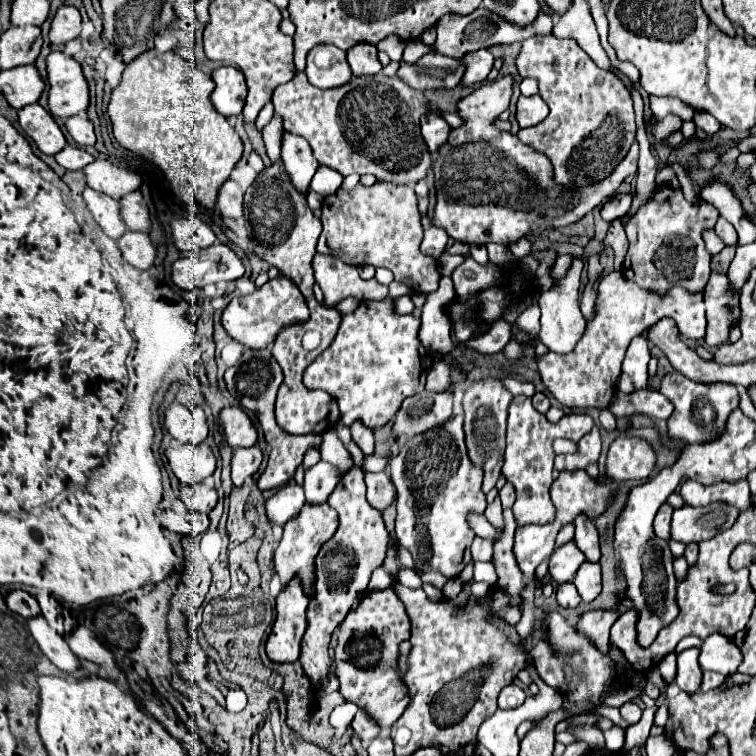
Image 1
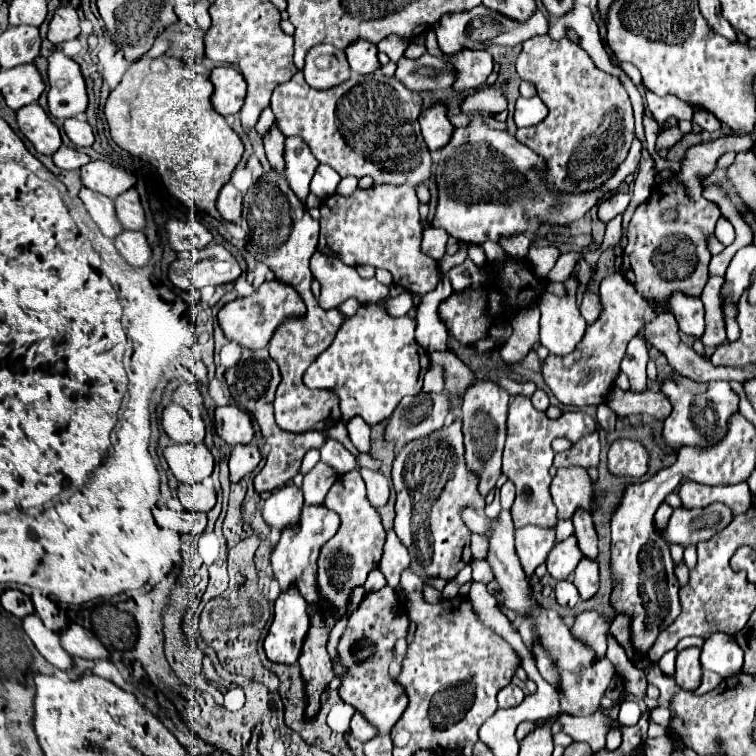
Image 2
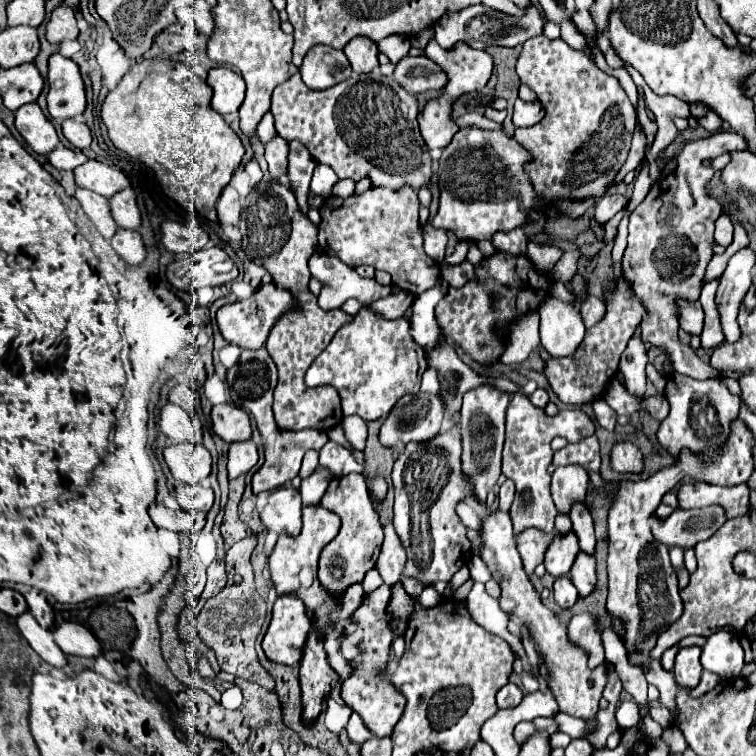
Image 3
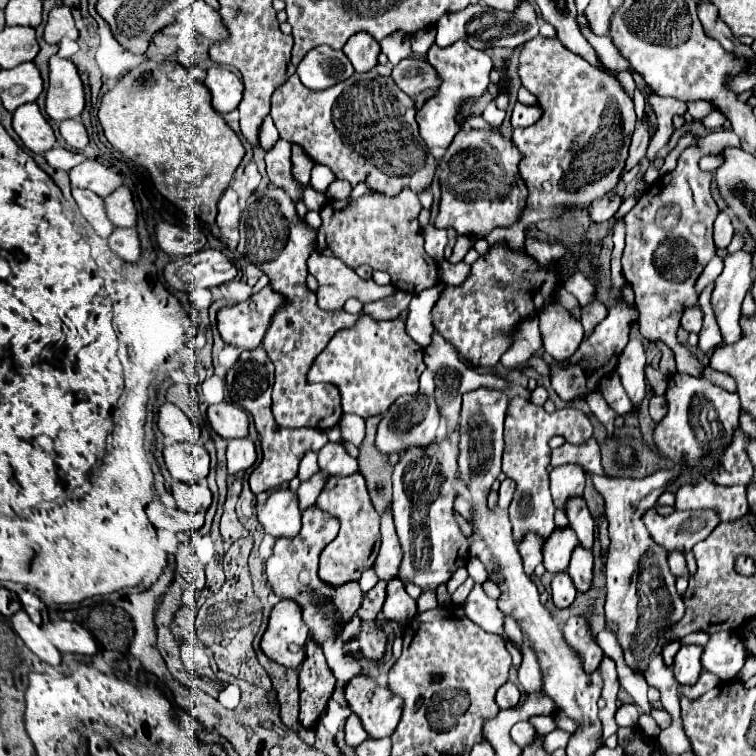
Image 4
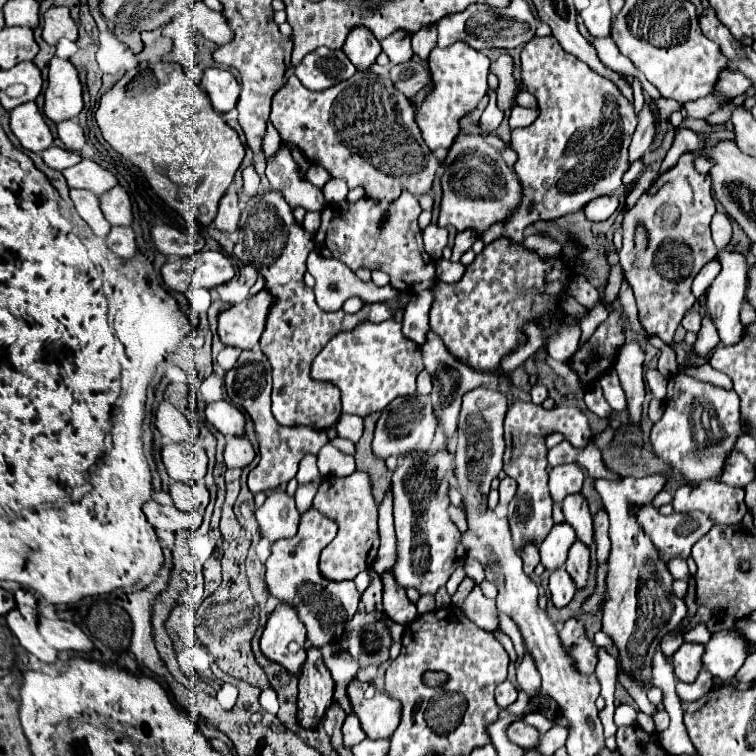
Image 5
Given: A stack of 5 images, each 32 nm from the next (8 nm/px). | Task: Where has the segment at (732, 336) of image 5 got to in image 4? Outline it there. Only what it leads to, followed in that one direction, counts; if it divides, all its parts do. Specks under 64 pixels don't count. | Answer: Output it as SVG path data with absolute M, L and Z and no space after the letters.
M726 250L722 258L724 270L714 282L710 304L716 314L724 344L734 344L742 338L740 306L748 292L748 284L752 284L752 264L750 252L744 250L738 250L734 254Z

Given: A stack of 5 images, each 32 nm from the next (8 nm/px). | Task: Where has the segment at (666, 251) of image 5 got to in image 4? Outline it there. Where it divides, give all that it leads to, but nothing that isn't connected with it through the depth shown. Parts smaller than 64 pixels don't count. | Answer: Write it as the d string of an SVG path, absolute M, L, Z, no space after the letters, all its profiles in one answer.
M714 130L700 138L696 148L686 148L678 158L678 166L660 176L624 216L626 248L622 252L622 270L626 282L636 294L640 332L646 342L662 340L670 346L676 356L678 372L696 378L702 372L702 364L676 340L676 330L686 306L694 306L698 302L698 294L694 292L696 278L716 254L712 222L718 214L718 206L710 194L712 172L702 172L698 168L698 160L720 152L722 146L738 146L738 136L732 130Z

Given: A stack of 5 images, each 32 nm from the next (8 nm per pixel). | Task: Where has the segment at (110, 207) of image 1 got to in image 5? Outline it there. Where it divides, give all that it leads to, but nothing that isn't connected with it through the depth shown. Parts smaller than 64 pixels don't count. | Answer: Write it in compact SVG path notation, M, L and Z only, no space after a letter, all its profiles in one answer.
M70 190L70 200L76 208L76 212L80 214L80 218L92 228L92 232L100 238L104 238L108 234L108 220L104 218L104 214L100 212L98 206L98 196L94 192L88 190Z

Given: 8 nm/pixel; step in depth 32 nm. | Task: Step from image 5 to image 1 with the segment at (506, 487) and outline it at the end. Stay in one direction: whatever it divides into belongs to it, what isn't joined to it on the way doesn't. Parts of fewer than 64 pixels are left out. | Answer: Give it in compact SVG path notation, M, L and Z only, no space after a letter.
M506 482L502 486L500 500L502 500L502 508L512 508L512 504L514 504L514 486L510 482Z

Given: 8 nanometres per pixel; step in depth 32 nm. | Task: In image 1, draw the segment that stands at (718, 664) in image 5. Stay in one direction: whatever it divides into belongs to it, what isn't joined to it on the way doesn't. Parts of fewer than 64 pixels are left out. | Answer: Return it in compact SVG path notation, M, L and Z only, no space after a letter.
M712 634L704 640L700 648L702 670L712 670L724 676L732 676L738 672L740 664L742 664L742 652L732 638L724 634Z

